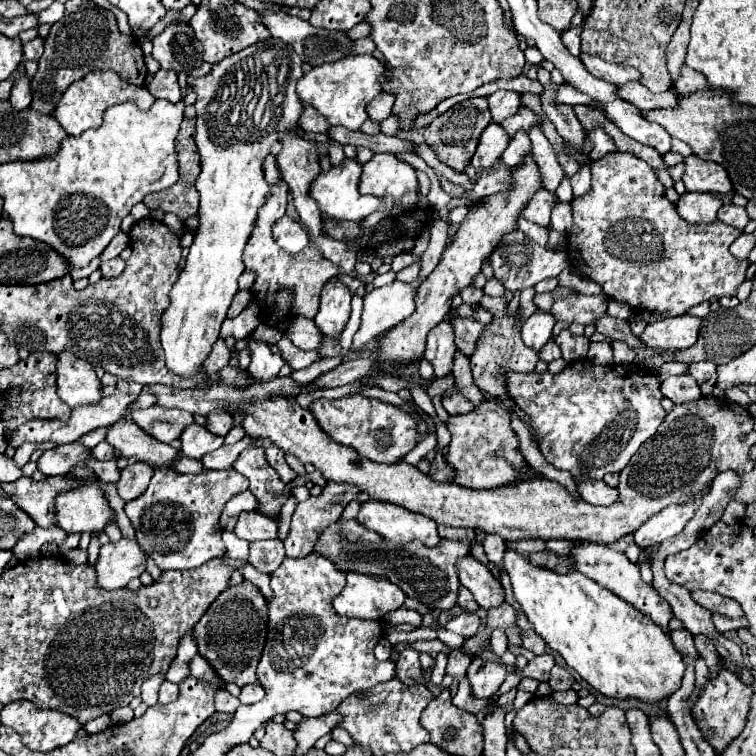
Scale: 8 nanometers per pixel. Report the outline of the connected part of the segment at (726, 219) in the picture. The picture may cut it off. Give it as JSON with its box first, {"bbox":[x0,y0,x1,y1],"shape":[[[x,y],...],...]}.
{"bbox":[718,204,748,230],"shape":[[[724,204],[720,210],[718,210],[718,220],[724,222],[724,224],[730,224],[738,230],[744,230],[744,226],[748,224],[748,214],[746,214],[746,208],[740,208],[740,206],[734,206],[734,204]]]}

